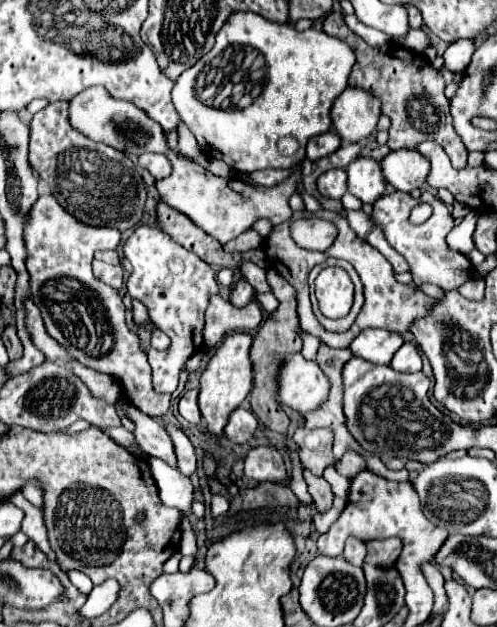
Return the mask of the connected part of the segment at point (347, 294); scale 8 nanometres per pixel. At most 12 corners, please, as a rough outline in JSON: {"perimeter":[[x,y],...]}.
{"perimeter":[[342,267],[316,277],[316,299],[326,317],[344,317],[354,285]]}

